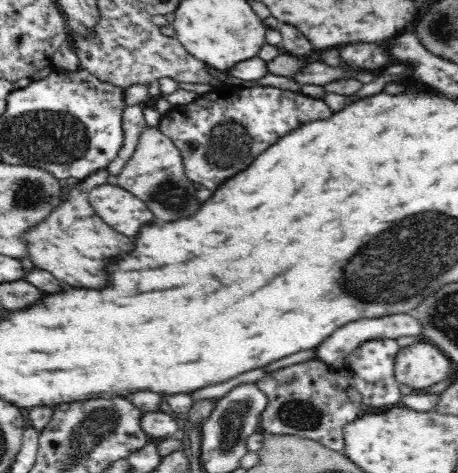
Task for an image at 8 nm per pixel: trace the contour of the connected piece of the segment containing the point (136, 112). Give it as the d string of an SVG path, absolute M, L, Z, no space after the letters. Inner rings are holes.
M143 105L126 106L122 112L123 144L117 151L115 158L109 161L106 172L118 176L125 168L136 149L138 138L143 129L148 125L143 114Z

